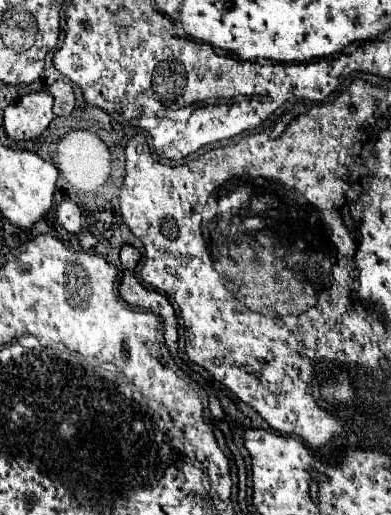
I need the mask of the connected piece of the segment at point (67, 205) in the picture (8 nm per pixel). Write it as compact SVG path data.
M62 200L58 206L56 206L56 216L58 216L58 222L70 232L70 234L78 234L80 232L80 208L74 200Z

